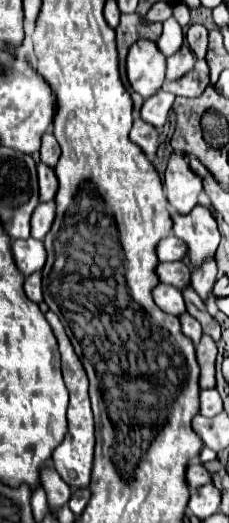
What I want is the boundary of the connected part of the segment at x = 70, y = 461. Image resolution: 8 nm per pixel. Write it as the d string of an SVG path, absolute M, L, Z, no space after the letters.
M48 311L46 319L58 339L60 345L60 357L62 357L62 375L64 375L64 383L70 391L70 407L68 407L68 433L62 441L62 445L56 447L54 455L52 455L52 465L54 469L60 473L60 477L64 481L68 481L70 487L78 489L78 487L88 487L90 485L90 473L92 473L92 459L94 459L94 419L92 419L92 409L90 409L90 399L88 399L88 377L86 371L78 359L78 355L74 353L74 347L64 331L64 325L60 323L60 319Z

